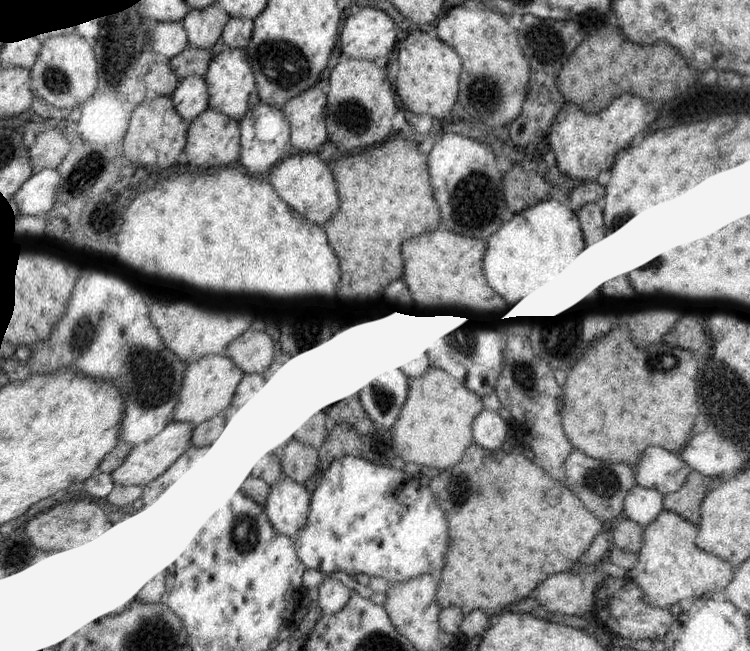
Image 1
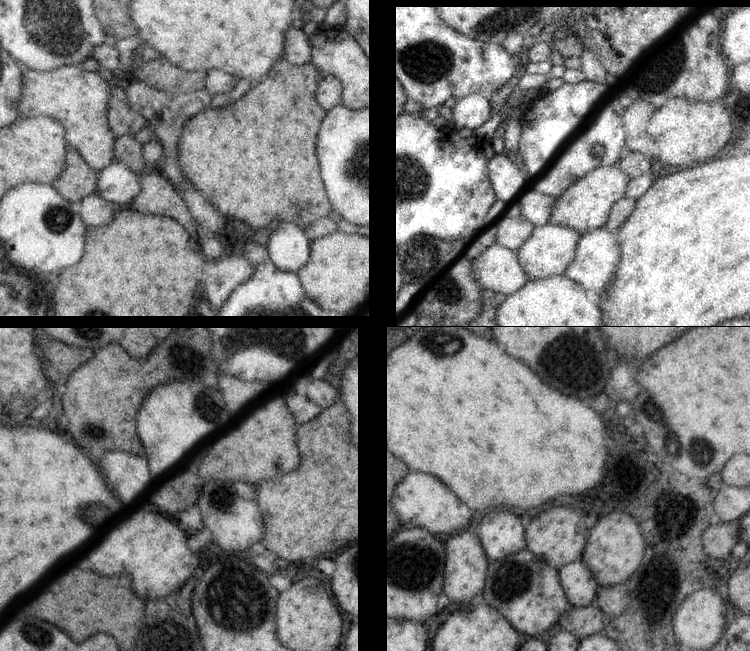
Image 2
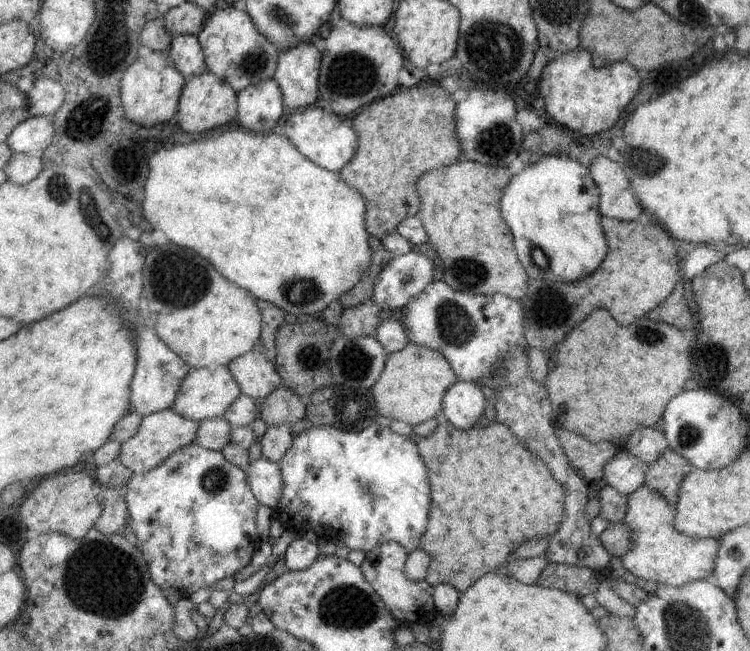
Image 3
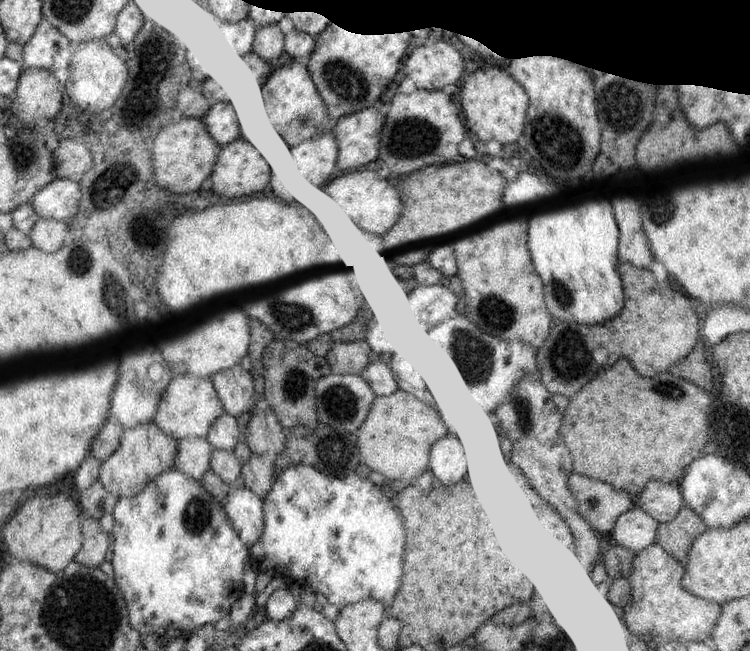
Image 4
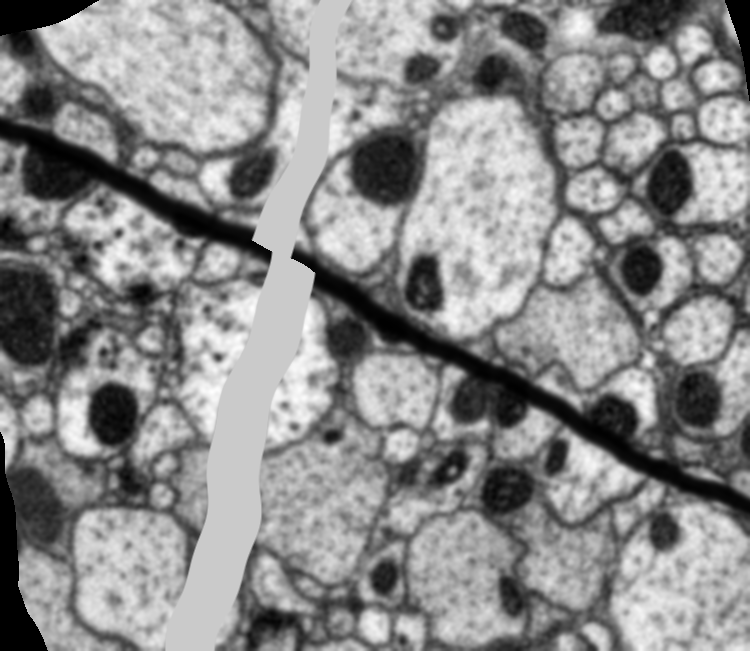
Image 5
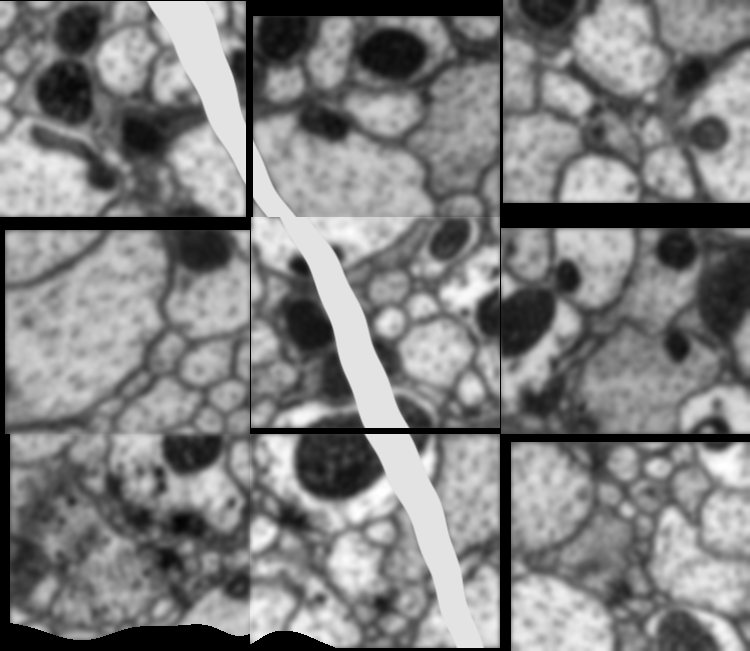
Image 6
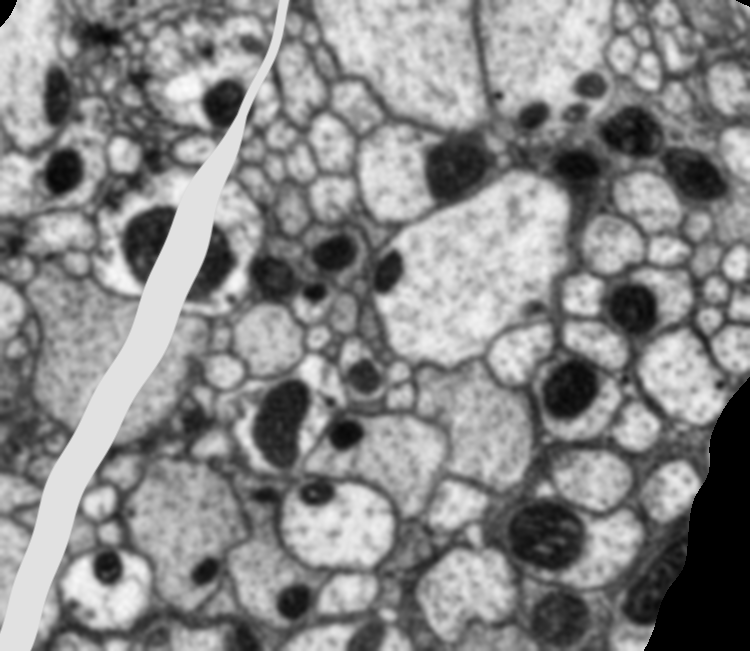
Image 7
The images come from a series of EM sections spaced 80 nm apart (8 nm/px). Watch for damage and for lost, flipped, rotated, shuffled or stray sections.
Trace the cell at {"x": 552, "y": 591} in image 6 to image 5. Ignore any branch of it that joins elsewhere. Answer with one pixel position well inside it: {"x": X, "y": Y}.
{"x": 131, "y": 578}

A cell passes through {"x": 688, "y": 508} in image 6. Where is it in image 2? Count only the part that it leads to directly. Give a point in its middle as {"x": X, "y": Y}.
{"x": 77, "y": 179}

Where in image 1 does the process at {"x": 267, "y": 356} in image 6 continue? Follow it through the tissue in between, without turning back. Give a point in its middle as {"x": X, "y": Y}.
{"x": 254, "y": 351}

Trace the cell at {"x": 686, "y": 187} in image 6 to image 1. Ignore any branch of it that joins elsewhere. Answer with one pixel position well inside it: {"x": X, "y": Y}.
{"x": 616, "y": 287}

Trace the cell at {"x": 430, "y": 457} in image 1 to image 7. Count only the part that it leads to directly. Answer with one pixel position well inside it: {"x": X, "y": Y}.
{"x": 266, "y": 337}

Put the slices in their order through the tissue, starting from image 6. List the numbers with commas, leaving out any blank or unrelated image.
6, 7, 2, 3, 4, 5, 1

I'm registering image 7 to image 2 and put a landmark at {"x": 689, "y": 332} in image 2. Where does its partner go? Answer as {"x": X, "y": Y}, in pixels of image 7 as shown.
{"x": 483, "y": 45}

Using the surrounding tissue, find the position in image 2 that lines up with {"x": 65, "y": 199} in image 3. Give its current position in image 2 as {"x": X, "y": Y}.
{"x": 695, "y": 441}

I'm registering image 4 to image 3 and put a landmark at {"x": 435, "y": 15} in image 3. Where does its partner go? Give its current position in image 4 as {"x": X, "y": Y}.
{"x": 501, "y": 90}

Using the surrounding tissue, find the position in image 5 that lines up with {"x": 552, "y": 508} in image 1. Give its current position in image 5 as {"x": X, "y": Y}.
{"x": 346, "y": 531}

